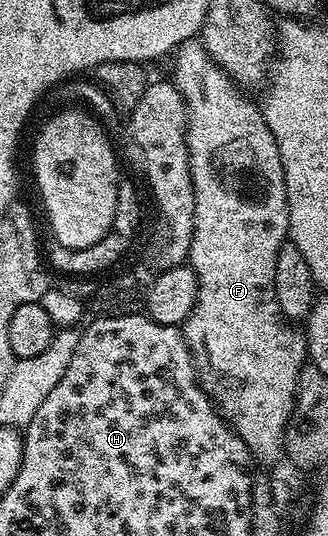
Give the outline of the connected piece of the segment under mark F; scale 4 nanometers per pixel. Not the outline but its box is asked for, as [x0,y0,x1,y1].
[173,39,308,461]

